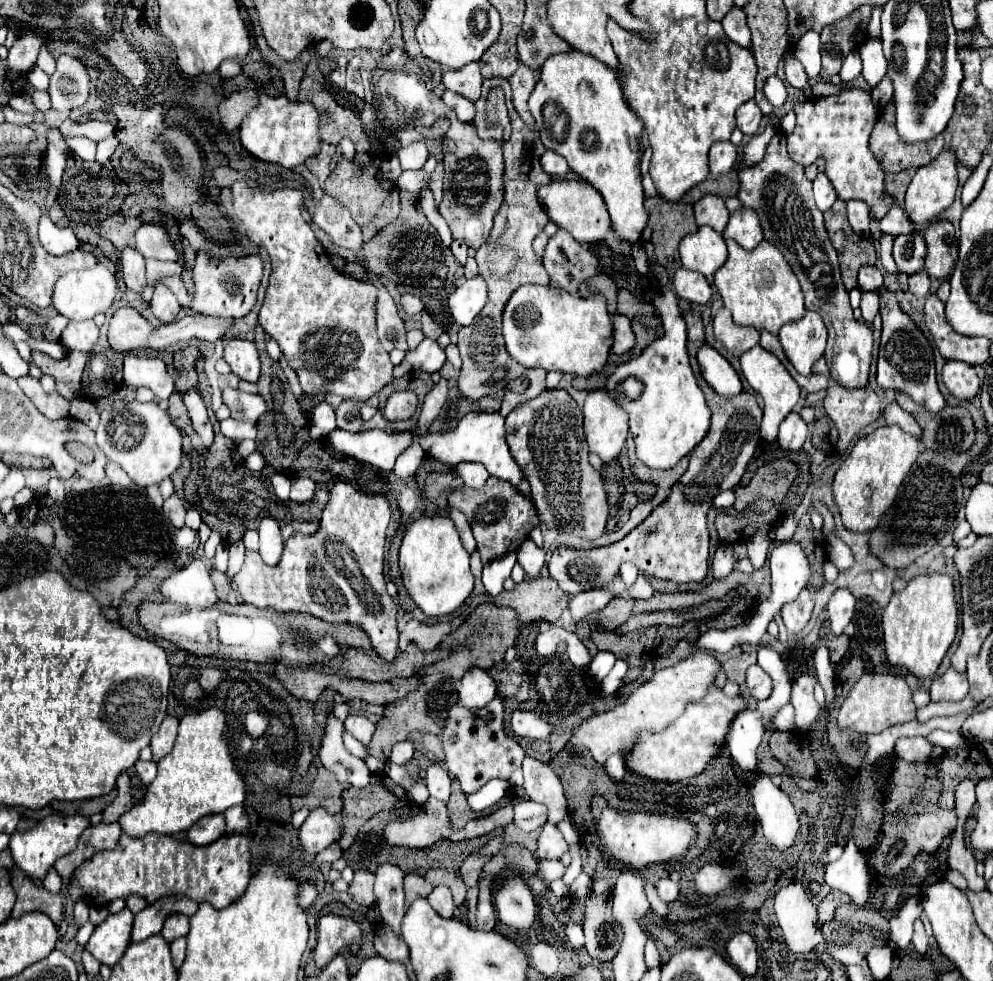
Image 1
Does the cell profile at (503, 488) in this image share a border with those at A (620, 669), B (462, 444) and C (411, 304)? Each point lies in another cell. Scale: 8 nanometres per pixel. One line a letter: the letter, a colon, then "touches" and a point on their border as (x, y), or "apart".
A: apart
B: touches (512, 486)
C: apart

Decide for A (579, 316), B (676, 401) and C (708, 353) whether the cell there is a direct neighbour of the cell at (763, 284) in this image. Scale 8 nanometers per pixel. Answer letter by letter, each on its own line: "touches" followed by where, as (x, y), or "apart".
A: apart
B: apart
C: apart

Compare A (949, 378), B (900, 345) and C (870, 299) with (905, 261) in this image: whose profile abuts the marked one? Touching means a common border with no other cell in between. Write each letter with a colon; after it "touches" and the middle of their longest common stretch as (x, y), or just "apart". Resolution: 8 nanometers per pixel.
A: apart
B: apart
C: apart

